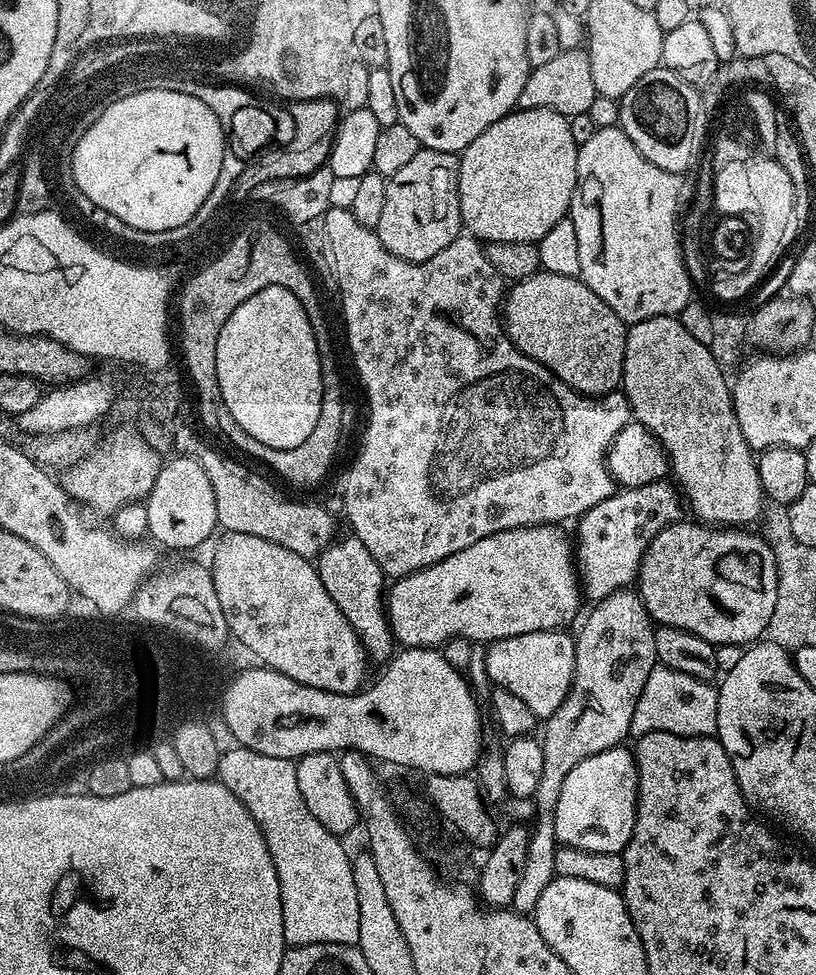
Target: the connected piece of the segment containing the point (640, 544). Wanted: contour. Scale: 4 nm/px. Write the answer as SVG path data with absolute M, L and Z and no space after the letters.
M665 478L641 488L620 488L606 502L586 510L575 525L576 536L574 532L574 559L583 595L595 602L614 594L614 590L632 588L650 542L667 524L681 519L680 504L682 508L677 485Z

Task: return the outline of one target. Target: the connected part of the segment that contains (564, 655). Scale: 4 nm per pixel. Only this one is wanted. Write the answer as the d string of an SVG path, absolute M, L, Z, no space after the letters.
M567 631L535 632L518 634L510 638L491 641L488 653L483 653L482 668L493 681L495 687L510 690L517 698L522 698L526 706L538 718L547 718L562 706L574 678L575 639L567 636Z

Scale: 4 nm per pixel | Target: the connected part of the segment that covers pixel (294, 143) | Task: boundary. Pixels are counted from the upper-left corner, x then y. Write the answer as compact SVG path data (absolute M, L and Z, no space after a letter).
M314 98L313 100L297 100L291 105L292 121L294 122L294 138L288 144L281 144L265 151L259 158L253 159L250 165L234 180L231 199L244 200L255 193L258 186L268 181L281 180L288 177L304 177L314 170L325 167L332 143L336 137L336 126L340 123L341 109L335 100Z

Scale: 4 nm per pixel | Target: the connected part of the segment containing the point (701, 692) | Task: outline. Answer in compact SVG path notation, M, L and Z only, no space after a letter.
M657 666L650 670L638 706L634 706L631 735L639 738L651 732L669 732L679 736L715 736L717 722L718 691L709 681Z

